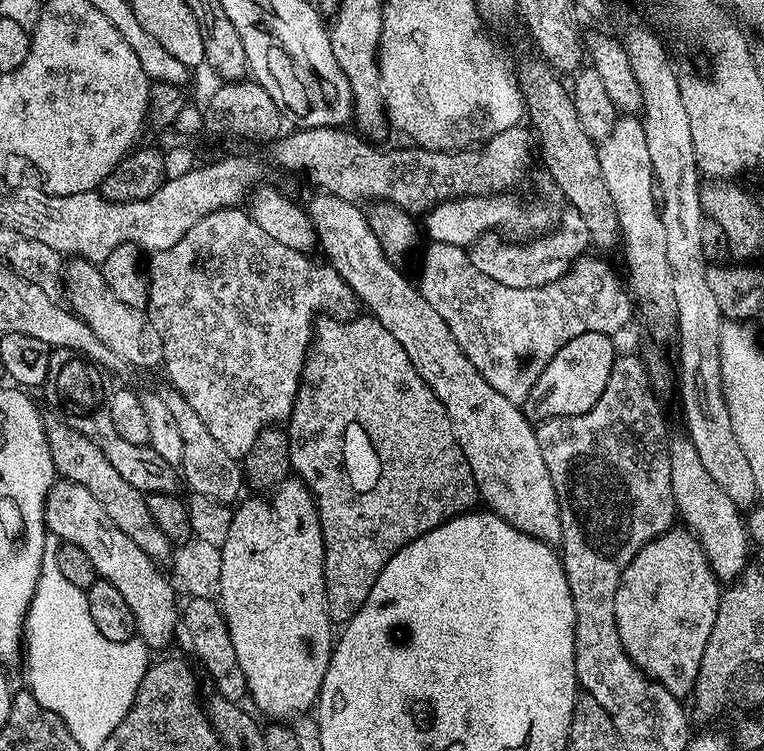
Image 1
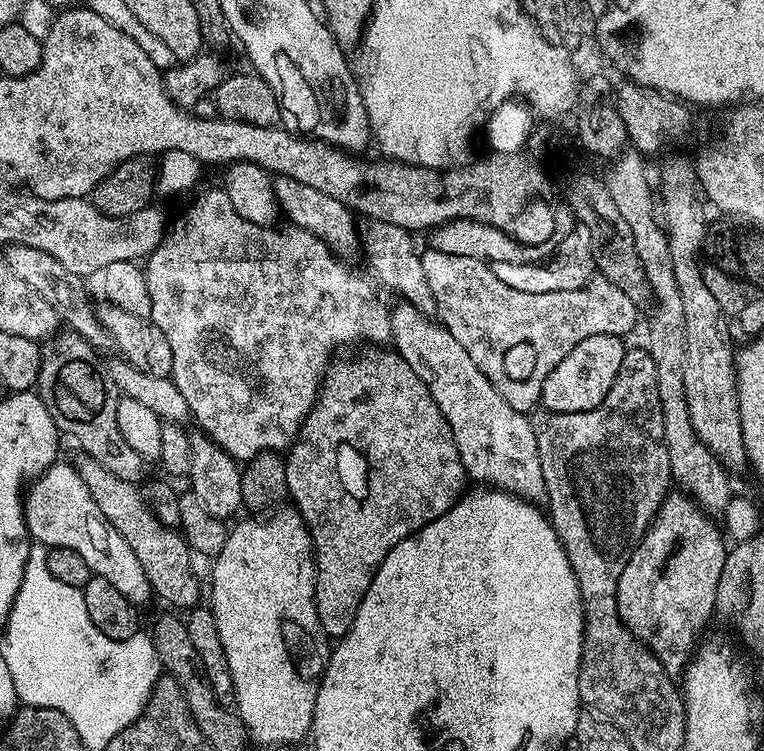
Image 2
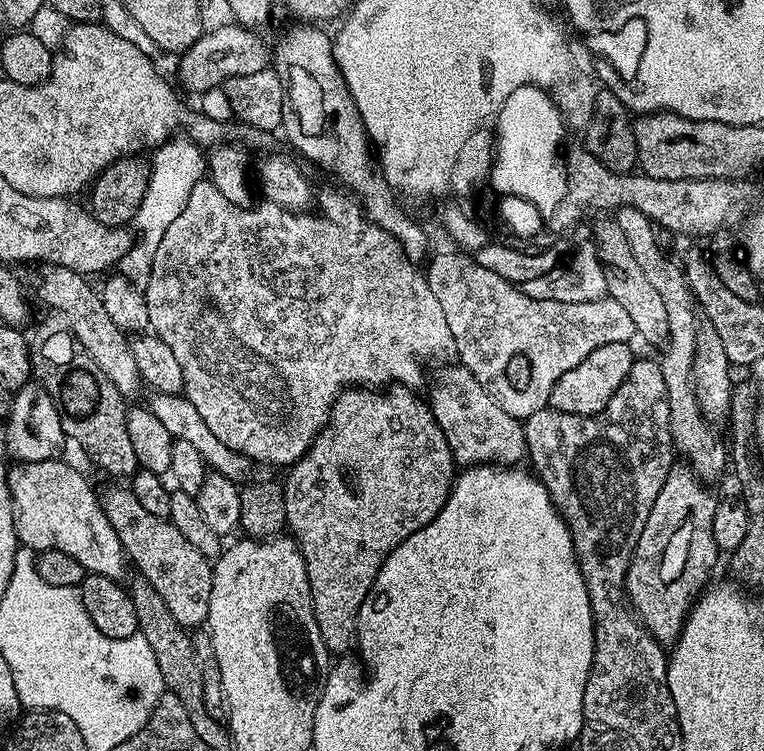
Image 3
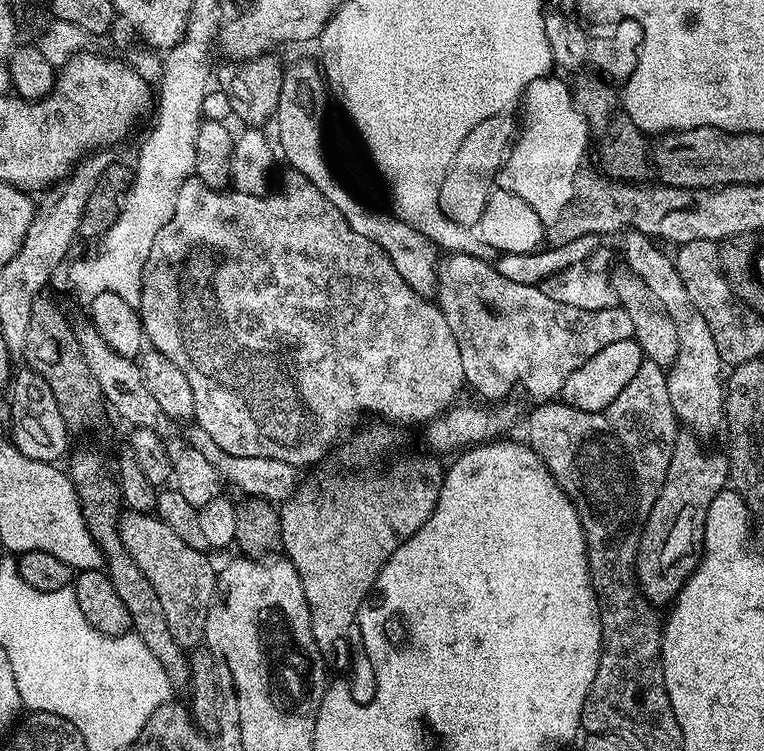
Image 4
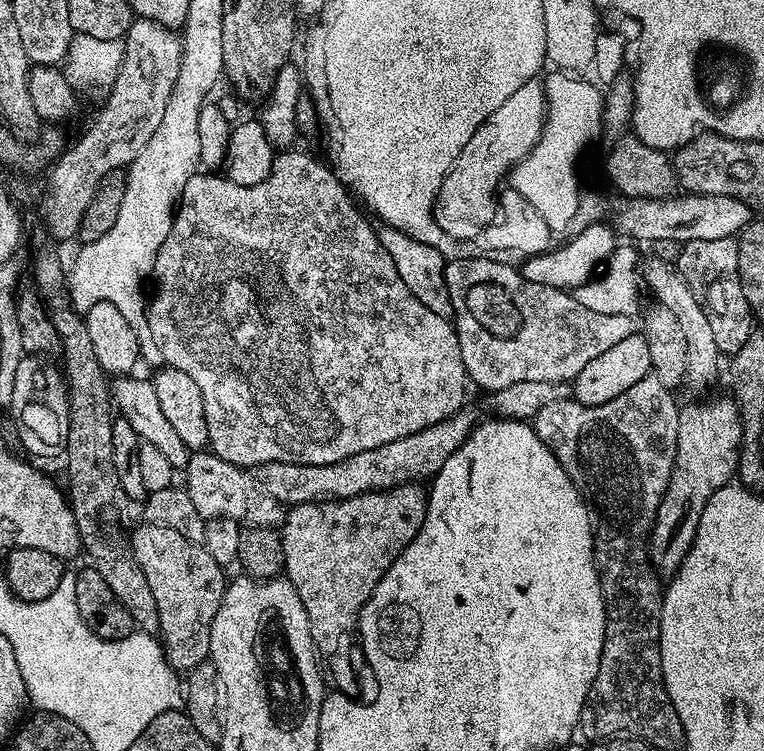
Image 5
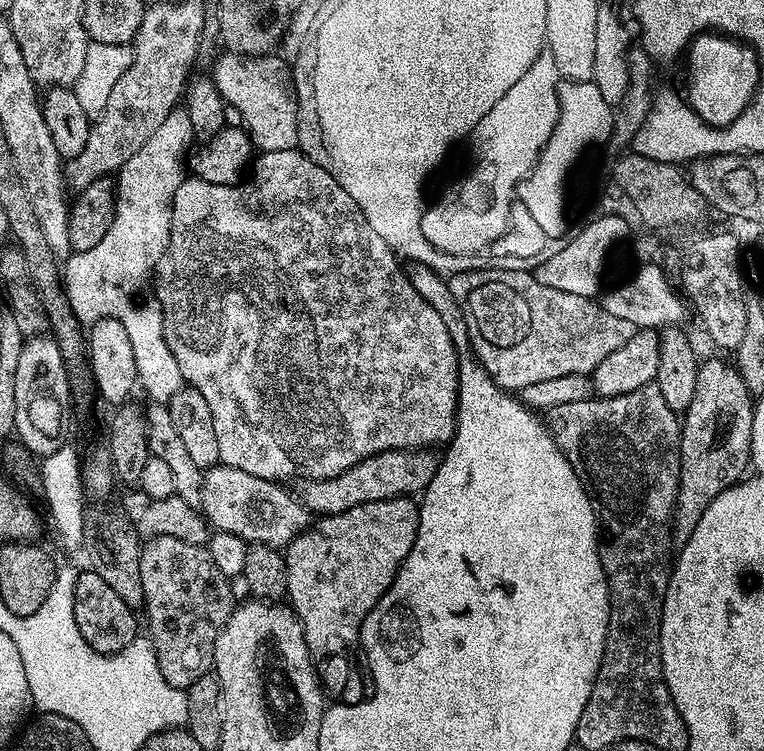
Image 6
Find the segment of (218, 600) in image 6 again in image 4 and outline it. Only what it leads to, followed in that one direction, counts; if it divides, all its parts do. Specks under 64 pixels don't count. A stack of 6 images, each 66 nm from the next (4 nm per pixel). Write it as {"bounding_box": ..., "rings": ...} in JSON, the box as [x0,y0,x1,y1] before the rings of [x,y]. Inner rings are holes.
{"bounding_box":[119,510,218,650],"rings":[[[124,510],[119,518],[122,546],[126,546],[130,558],[138,562],[138,570],[146,574],[150,586],[158,593],[166,622],[170,622],[170,634],[186,650],[201,647],[208,611],[218,596],[218,572],[208,561],[209,553],[182,542],[172,527],[155,514]]]}

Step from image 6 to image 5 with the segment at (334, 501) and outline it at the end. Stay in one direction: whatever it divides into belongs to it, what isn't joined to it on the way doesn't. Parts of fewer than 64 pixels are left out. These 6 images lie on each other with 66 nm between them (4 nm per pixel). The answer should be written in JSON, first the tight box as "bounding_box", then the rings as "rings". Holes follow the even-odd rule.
{"bounding_box":[254,406,478,504],"rings":[[[464,406],[459,412],[429,428],[418,430],[409,436],[395,439],[374,450],[360,451],[342,462],[314,466],[313,464],[272,462],[262,464],[254,470],[260,488],[278,498],[281,504],[309,504],[326,502],[330,499],[346,500],[362,493],[385,491],[399,484],[424,482],[436,472],[468,440],[469,434],[478,423],[478,416]]]}

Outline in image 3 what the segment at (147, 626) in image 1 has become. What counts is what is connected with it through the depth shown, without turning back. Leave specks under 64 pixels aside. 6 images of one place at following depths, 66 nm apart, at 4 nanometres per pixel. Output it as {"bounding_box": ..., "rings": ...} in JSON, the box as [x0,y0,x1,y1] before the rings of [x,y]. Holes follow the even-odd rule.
{"bounding_box":[8,458,126,580],"rings":[[[60,458],[13,463],[8,468],[8,497],[12,499],[12,521],[16,527],[16,539],[23,547],[25,544],[26,547],[33,548],[33,553],[36,554],[46,550],[62,550],[62,554],[78,558],[85,573],[102,574],[111,580],[120,580],[123,577],[126,557],[118,542],[118,534],[114,534],[114,526],[110,526],[101,501],[92,493],[87,478],[78,469],[63,464]]]}

